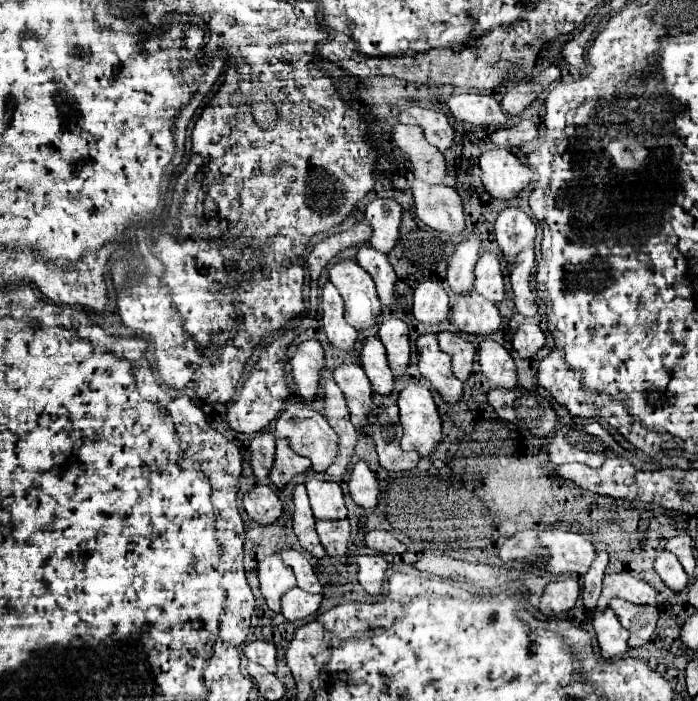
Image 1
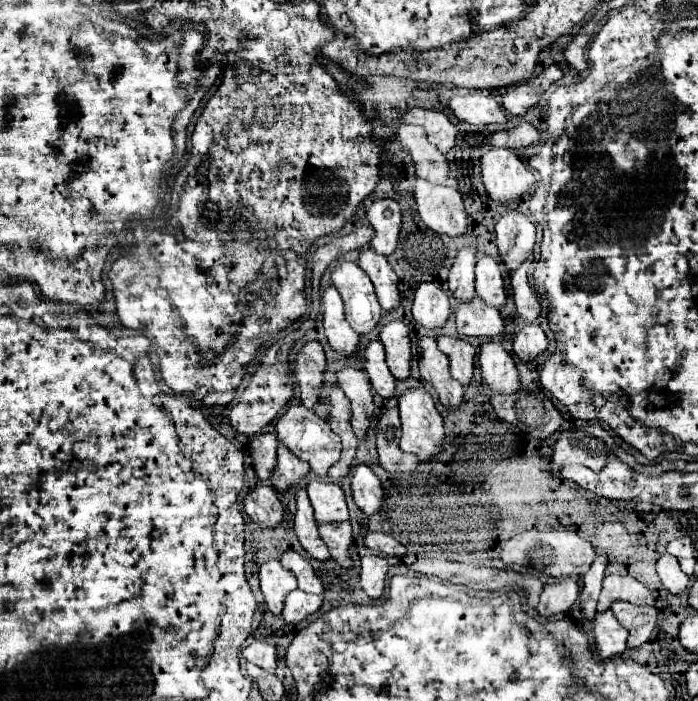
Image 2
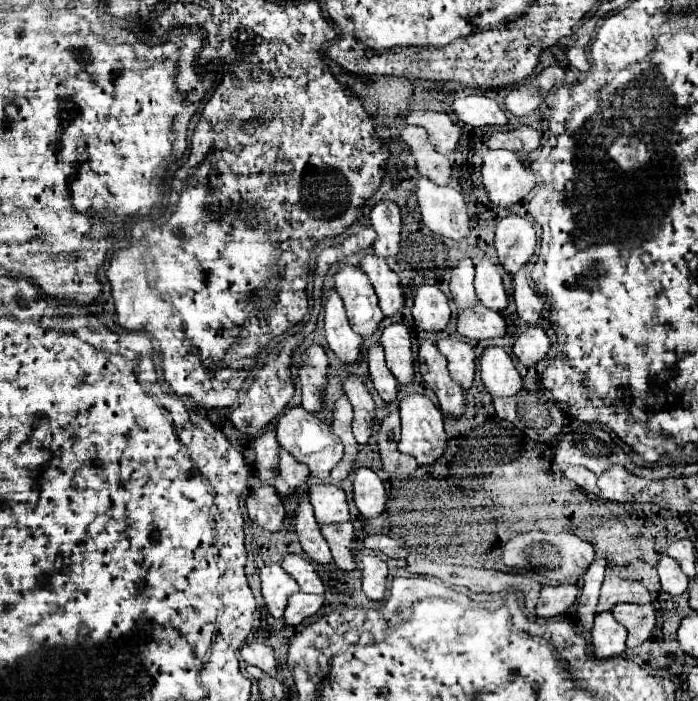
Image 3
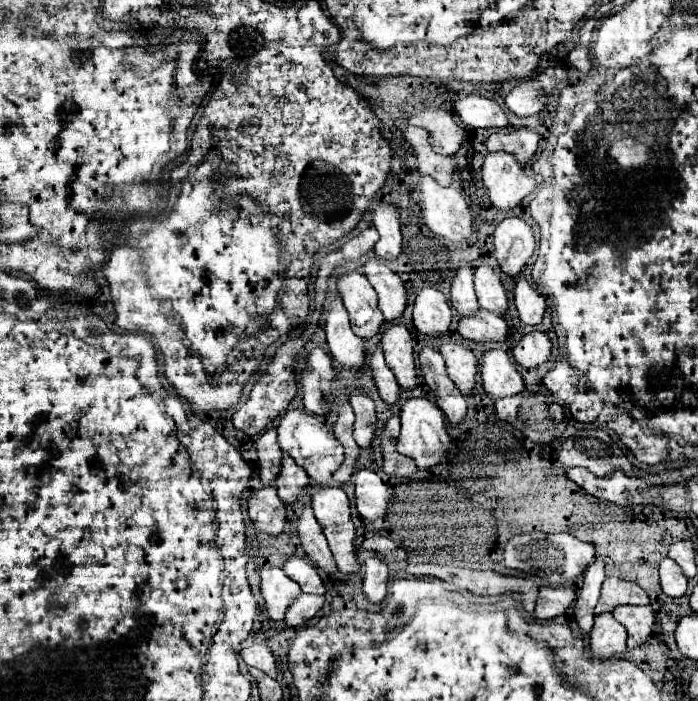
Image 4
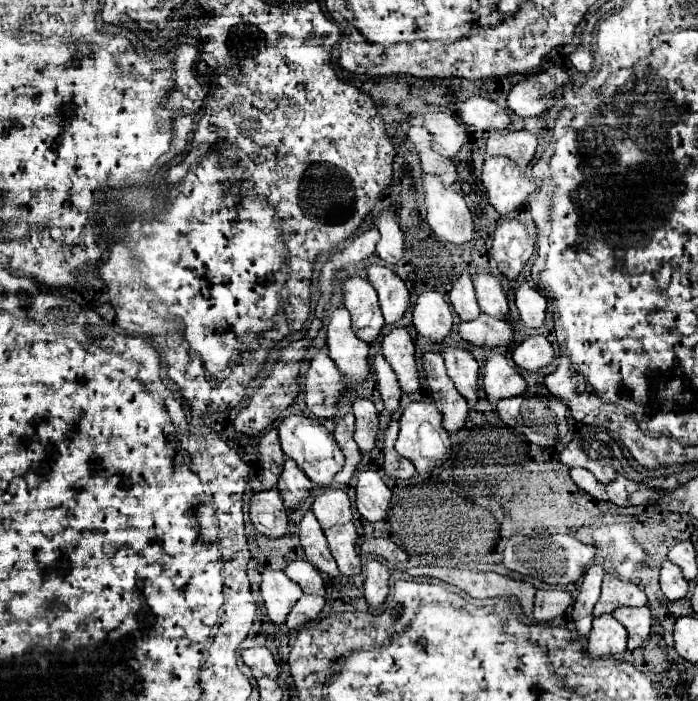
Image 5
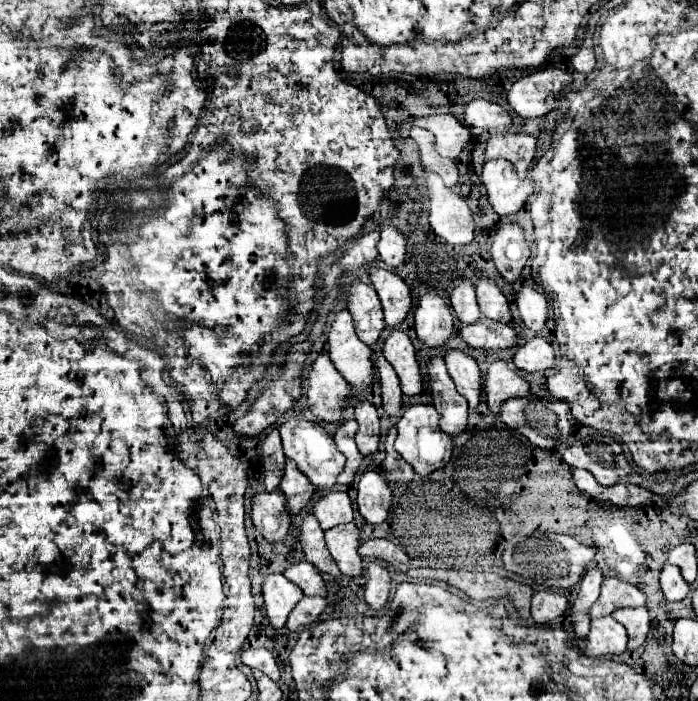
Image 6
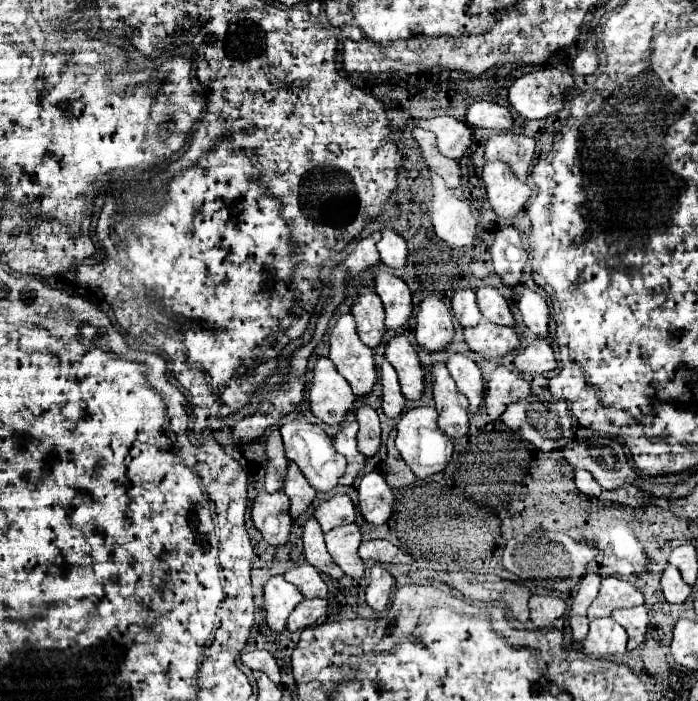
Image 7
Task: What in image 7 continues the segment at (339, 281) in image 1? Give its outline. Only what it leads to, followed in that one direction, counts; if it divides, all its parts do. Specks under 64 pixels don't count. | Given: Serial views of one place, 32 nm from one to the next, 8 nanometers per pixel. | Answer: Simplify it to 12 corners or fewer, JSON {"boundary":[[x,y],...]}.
{"boundary":[[372,290],[354,296],[360,340],[378,348],[386,334],[382,300]]}

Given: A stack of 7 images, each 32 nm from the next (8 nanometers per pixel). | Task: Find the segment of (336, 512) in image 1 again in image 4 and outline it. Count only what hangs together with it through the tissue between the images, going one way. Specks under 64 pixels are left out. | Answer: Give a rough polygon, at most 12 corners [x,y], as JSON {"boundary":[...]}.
{"boundary":[[314,486],[312,510],[322,528],[350,520],[342,488]]}

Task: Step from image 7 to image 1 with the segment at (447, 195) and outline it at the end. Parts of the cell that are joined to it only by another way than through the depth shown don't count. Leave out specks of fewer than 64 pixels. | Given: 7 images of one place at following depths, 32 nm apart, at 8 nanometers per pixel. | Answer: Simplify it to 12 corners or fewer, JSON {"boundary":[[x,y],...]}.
{"boundary":[[416,180],[416,214],[432,230],[460,234],[458,192]]}

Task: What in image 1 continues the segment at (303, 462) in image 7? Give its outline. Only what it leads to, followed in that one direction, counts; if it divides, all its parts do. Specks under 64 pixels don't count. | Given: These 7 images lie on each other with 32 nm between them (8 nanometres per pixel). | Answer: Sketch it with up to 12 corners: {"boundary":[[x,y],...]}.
{"boundary":[[304,402],[276,420],[276,438],[324,474],[338,456],[328,420]]}

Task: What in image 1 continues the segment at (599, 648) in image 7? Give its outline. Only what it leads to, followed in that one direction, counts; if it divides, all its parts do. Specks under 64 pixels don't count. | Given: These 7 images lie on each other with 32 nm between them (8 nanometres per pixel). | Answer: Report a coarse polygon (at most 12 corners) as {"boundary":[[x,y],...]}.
{"boundary":[[610,608],[592,616],[602,658],[628,650],[628,632]]}

